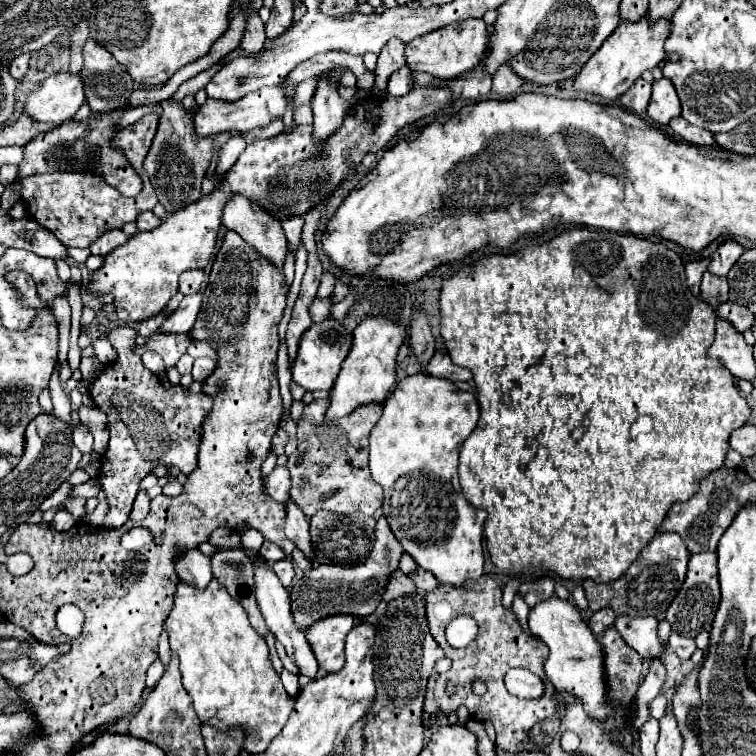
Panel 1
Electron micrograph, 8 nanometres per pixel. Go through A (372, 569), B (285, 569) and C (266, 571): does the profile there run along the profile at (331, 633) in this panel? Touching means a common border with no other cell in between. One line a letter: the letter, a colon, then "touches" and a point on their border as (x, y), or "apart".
A: touches (332, 616)
B: apart
C: touches (311, 649)

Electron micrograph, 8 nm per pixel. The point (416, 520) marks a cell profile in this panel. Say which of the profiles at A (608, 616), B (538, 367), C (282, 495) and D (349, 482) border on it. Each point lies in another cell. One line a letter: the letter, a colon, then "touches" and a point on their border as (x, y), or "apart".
A: apart
B: touches (458, 472)
C: apart
D: touches (368, 457)

